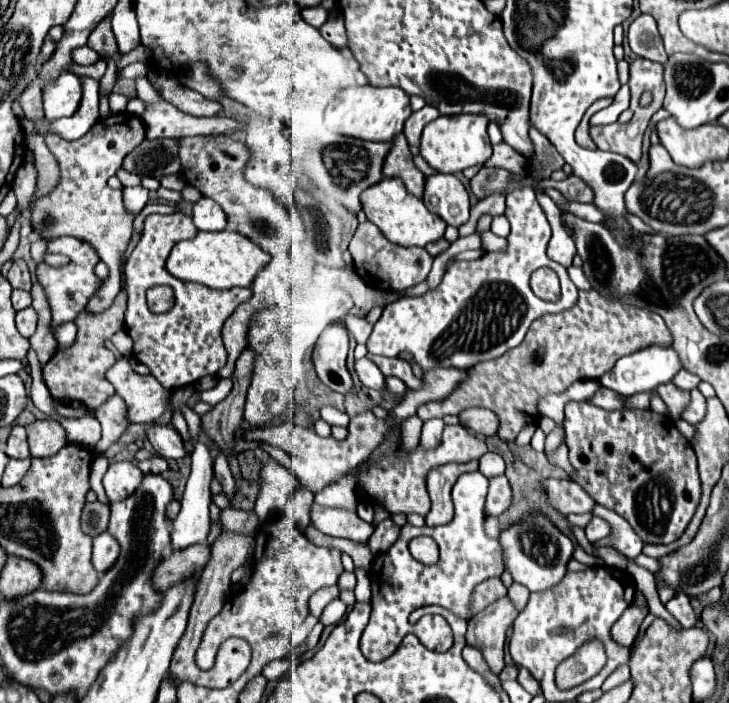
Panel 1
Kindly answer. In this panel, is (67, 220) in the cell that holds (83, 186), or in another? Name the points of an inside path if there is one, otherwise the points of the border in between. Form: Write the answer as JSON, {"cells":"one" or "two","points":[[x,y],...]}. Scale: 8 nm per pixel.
{"cells":"one","points":[[79,205]]}

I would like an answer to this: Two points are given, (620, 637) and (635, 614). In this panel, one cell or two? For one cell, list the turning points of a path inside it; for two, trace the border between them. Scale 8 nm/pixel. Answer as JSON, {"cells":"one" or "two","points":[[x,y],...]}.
{"cells":"one","points":[[626,626]]}

